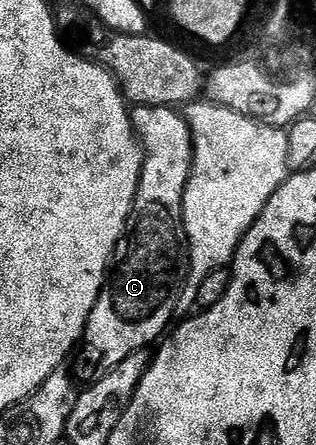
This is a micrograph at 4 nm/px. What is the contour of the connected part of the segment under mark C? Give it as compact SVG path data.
M137 104L131 109L130 115L132 117L132 128L136 131L136 139L139 140L140 147L144 153L144 165L142 166L142 174L140 175L140 185L134 198L134 206L128 216L128 226L124 230L124 237L118 242L116 253L113 254L112 263L108 269L108 279L105 280L104 289L100 291L98 302L90 314L88 325L84 327L84 339L82 341L82 352L84 348L84 356L77 355L75 357L75 360L77 359L76 372L74 371L75 379L80 382L85 380L83 383L88 386L102 379L110 370L114 370L114 366L118 366L118 362L122 362L125 358L130 358L130 354L145 351L149 346L155 345L169 331L170 325L173 323L172 315L177 315L178 312L180 290L184 287L186 279L185 273L182 271L188 255L188 235L184 229L184 191L188 185L188 180L192 176L192 131L190 130L188 121L184 119L183 115L175 107L167 104L163 104L162 106Z

